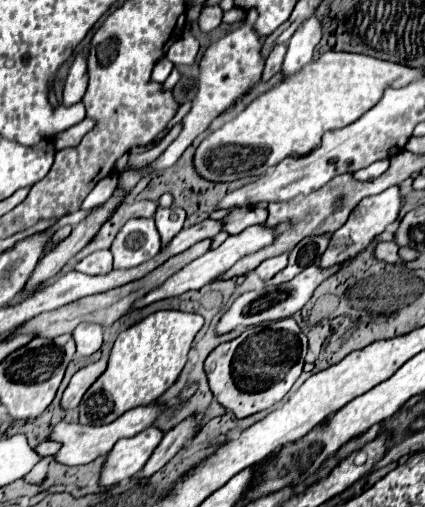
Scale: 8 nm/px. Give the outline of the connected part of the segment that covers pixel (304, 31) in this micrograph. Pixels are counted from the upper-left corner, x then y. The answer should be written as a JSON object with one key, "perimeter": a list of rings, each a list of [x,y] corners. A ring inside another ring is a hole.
{"perimeter":[[[316,16],[308,18],[290,38],[290,46],[282,64],[282,72],[284,78],[300,72],[310,60],[312,60],[312,52],[316,48],[316,44],[320,42],[320,22],[316,20]]]}

